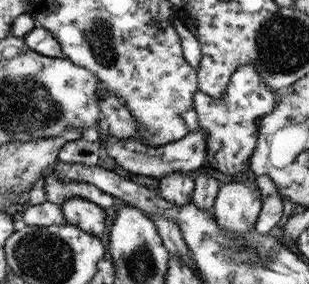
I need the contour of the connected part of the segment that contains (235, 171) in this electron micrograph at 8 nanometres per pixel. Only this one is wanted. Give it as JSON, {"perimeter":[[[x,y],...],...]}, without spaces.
{"perimeter":[[[253,64],[239,66],[228,83],[228,92],[221,99],[213,99],[198,91],[193,96],[199,117],[199,129],[207,133],[207,162],[203,166],[216,168],[228,178],[240,178],[250,173],[252,154],[260,140],[260,122],[277,105],[276,93],[261,83]]]}

